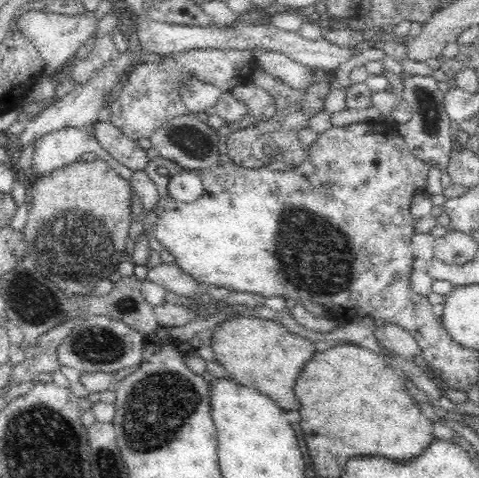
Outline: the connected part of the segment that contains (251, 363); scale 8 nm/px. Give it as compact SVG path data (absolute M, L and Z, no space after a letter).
M237 315L212 329L210 347L228 377L246 387L257 389L286 411L300 409L294 393L294 383L306 361L317 353L315 345L309 339L292 333L276 319Z

